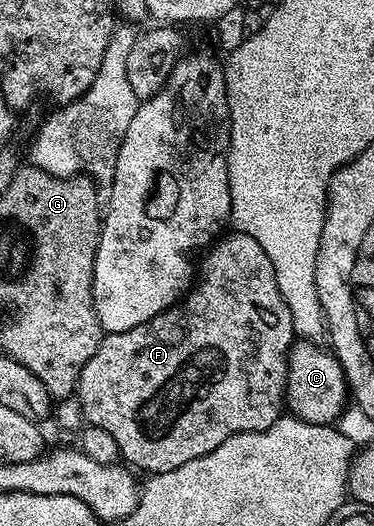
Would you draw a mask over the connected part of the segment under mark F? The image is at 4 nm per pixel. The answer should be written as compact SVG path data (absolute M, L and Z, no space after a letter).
M239 233L231 234L217 238L203 252L198 263L198 278L181 302L174 307L167 307L161 315L134 329L126 329L126 333L105 334L100 340L94 357L90 357L90 361L86 361L86 365L80 369L78 402L83 411L83 418L91 426L106 429L106 433L110 433L110 437L118 441L121 460L131 465L137 472L144 471L143 473L148 475L161 475L170 469L178 469L178 465L186 465L186 461L194 461L210 453L210 449L218 449L218 445L222 445L226 437L238 433L265 431L285 414L284 390L288 384L288 352L294 342L290 309L286 301L282 301L282 293L274 277L274 265L270 265L270 257L266 257L266 249L262 249L262 245L254 241L254 237Z

